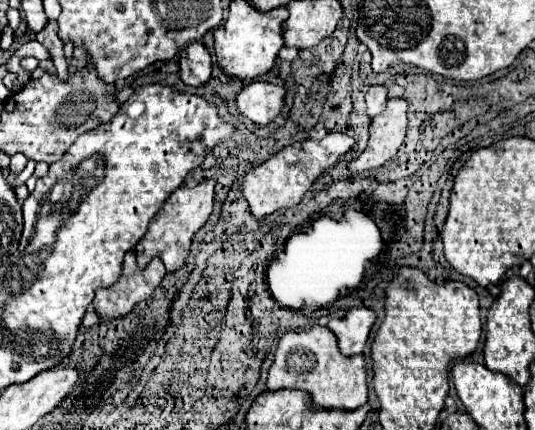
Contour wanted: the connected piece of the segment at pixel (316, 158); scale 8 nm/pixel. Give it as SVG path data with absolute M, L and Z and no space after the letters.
M329 131L319 141L305 139L305 141L297 141L293 145L283 147L269 161L261 163L259 167L255 167L253 171L249 171L245 175L243 197L249 201L251 213L255 217L263 217L263 215L269 215L269 213L273 213L277 209L295 207L303 199L303 195L307 193L307 189L313 185L313 181L325 169L333 167L353 145L355 145L355 141L353 141L351 135L339 133L339 131Z

